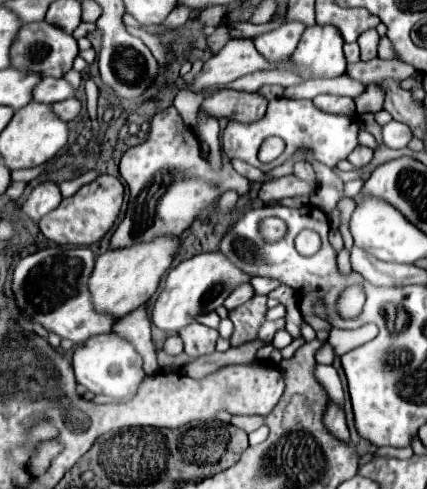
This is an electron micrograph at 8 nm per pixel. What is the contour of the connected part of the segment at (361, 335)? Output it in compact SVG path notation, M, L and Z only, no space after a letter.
M367 324L360 329L354 330L331 329L326 343L332 345L334 355L340 357L340 355L352 351L354 347L374 339L377 334L378 328L373 324Z

